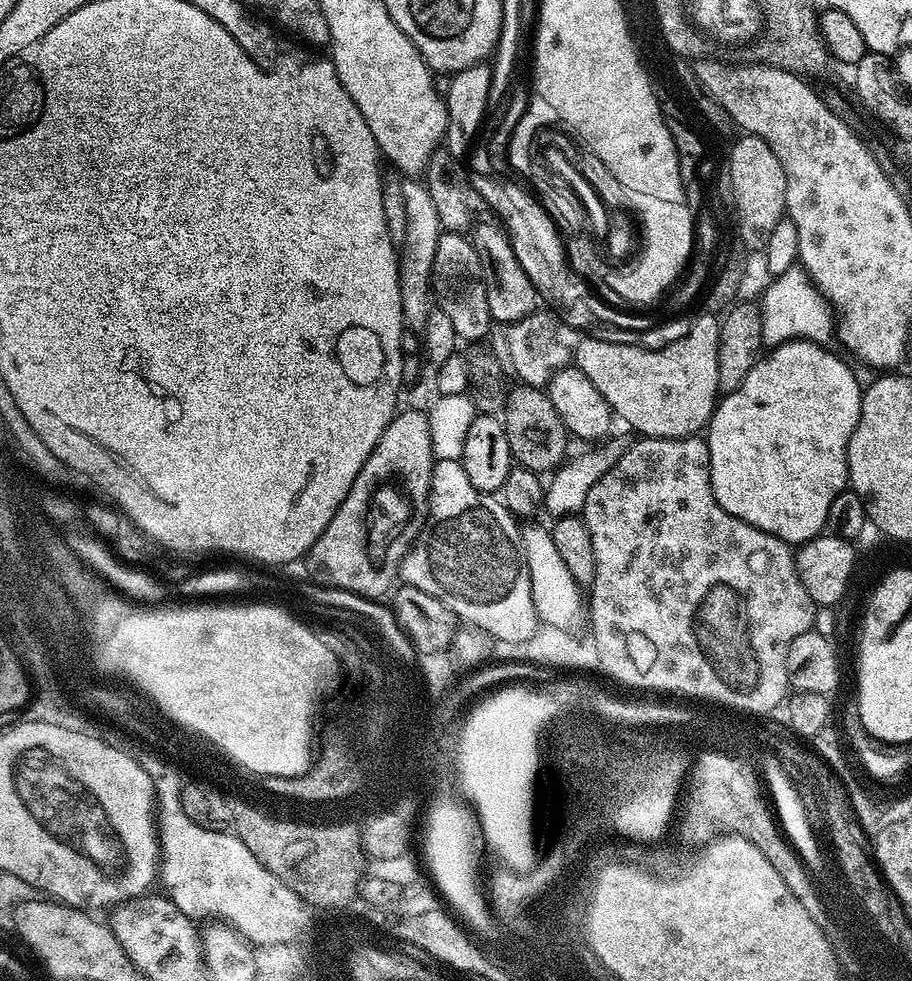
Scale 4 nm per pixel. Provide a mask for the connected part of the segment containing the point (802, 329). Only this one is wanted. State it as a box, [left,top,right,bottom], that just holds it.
[758,267,834,346]

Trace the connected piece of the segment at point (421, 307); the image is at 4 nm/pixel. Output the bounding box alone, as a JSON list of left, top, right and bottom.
[398,180,442,336]

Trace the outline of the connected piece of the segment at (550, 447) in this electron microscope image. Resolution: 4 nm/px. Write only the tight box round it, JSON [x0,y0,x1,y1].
[502,383,570,474]

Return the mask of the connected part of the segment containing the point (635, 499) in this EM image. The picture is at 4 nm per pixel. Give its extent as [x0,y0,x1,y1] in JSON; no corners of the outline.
[582,435,818,714]

